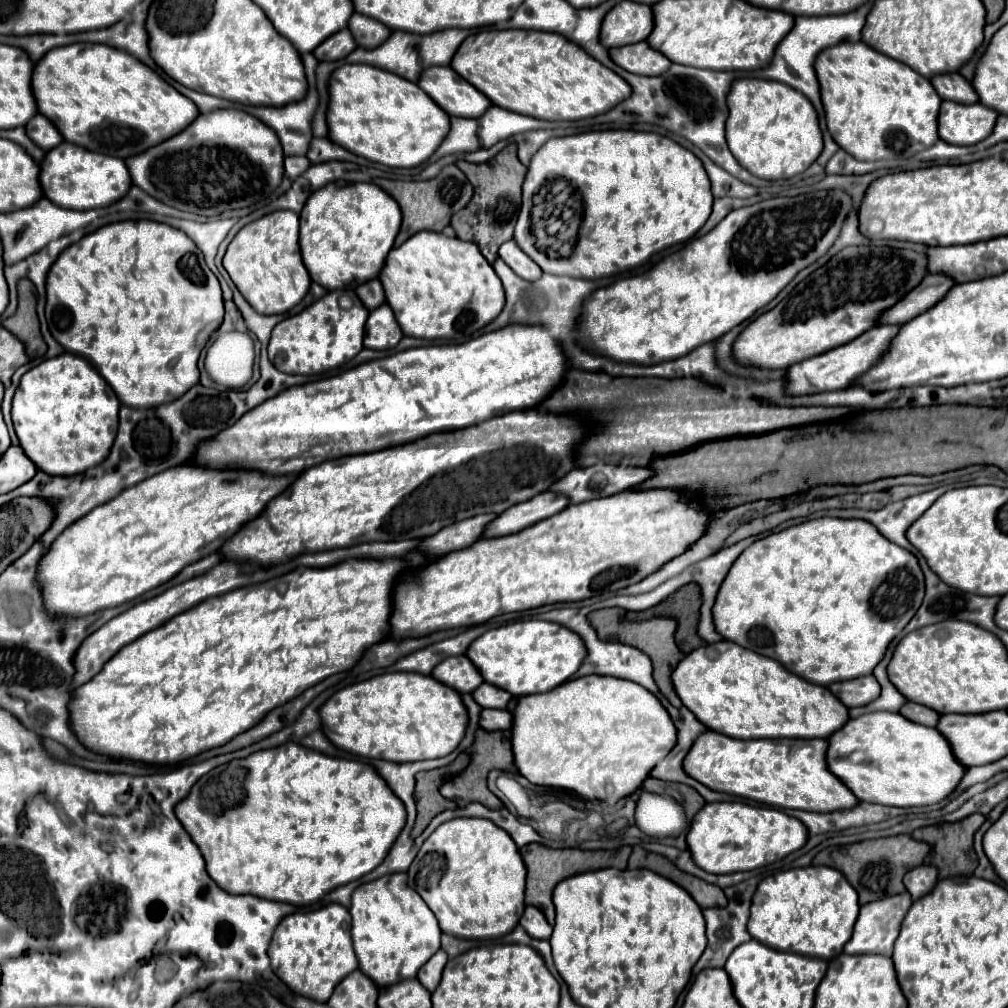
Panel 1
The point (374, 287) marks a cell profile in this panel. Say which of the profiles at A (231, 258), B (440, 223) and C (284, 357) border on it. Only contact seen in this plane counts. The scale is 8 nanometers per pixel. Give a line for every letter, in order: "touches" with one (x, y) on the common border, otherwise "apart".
A: apart
B: apart
C: touches (360, 300)

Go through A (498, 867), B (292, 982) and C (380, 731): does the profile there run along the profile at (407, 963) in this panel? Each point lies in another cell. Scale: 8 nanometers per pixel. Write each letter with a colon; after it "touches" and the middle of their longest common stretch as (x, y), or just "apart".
A: touches (424, 901)
B: touches (351, 938)
C: apart

